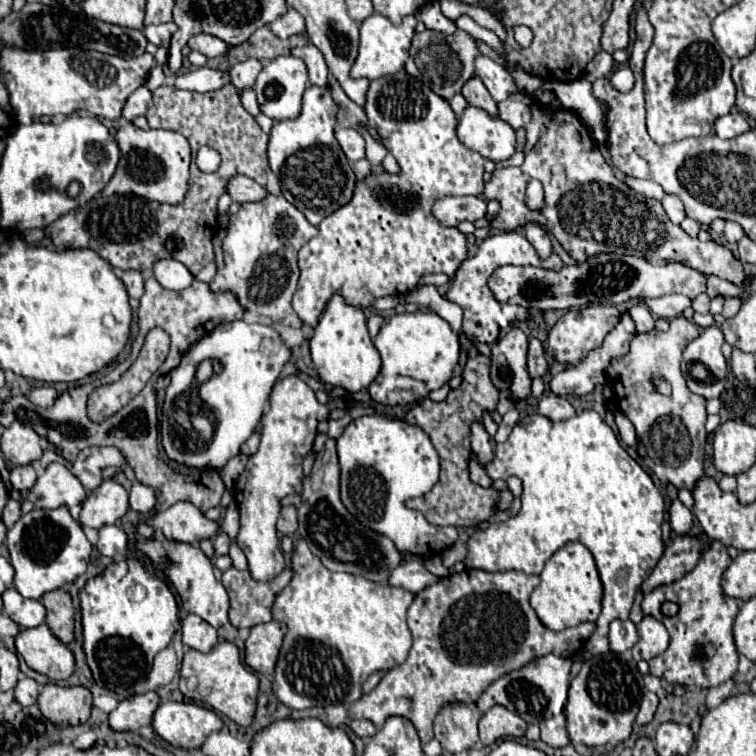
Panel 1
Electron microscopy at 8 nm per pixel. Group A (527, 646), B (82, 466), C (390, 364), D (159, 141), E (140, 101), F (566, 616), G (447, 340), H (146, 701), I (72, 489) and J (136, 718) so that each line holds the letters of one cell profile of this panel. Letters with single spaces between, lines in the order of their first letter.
A
B
C G
D
E
F
H J
I

